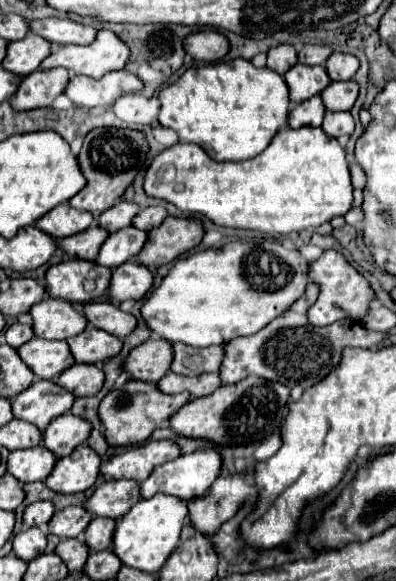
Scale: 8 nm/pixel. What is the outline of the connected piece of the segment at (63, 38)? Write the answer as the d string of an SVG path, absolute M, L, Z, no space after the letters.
M64 18L32 20L28 24L28 30L52 44L88 44L96 38L96 30L92 26L84 26Z

